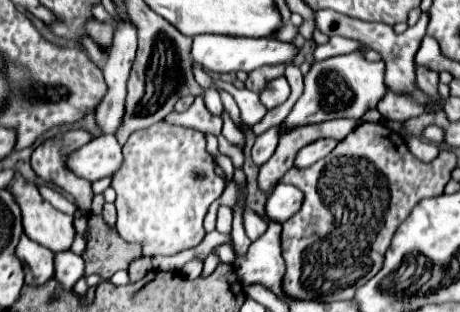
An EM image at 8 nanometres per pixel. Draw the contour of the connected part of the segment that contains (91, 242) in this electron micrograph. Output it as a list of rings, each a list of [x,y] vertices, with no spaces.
[[[90,215],[88,229],[88,247],[82,255],[86,261],[86,275],[98,273],[102,279],[110,279],[116,271],[128,269],[130,263],[142,255],[142,247],[138,247],[138,243],[130,245],[122,241],[116,229],[110,229],[102,217]]]

